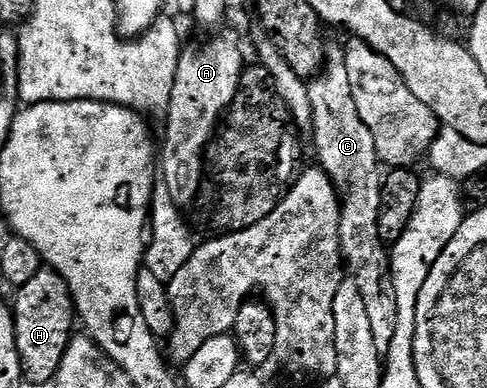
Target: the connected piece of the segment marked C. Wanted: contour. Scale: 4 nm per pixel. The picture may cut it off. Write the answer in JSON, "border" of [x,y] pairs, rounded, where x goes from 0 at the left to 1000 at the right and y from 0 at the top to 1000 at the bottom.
{"border":[[[674,119],[671,160],[659,188],[634,214],[634,260],[643,271],[643,351],[647,348],[647,389],[655,397],[653,428],[680,459],[690,492],[700,505],[696,536],[696,608],[704,634],[704,657],[717,686],[723,716],[741,745],[741,765],[749,773],[758,827],[764,830],[766,879],[774,879],[778,912],[793,920],[807,889],[807,858],[815,858],[815,745],[807,735],[803,662],[797,629],[782,621],[778,562],[782,559],[782,497],[786,495],[789,443],[778,443],[782,412],[774,394],[774,374],[766,374],[766,343],[758,343],[758,322],[741,312],[741,291],[733,291],[733,260],[725,260],[725,229],[717,219],[717,178],[708,178],[706,124]]]}

